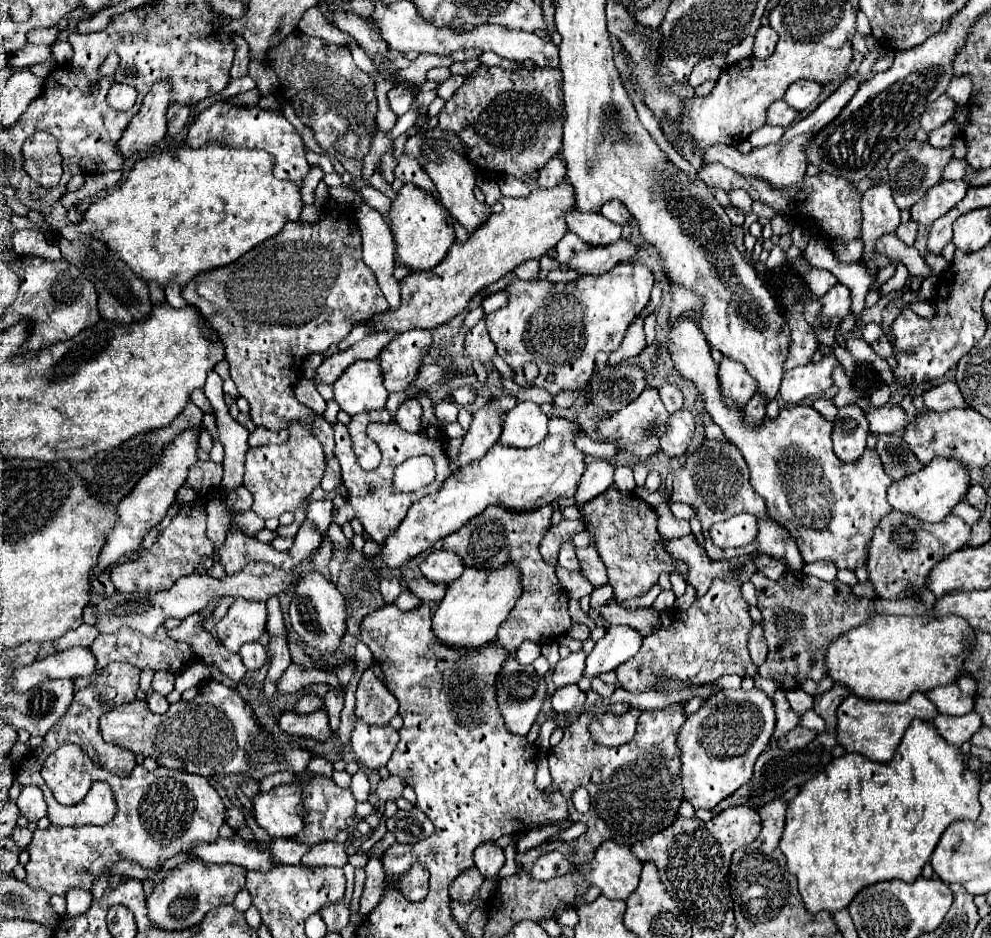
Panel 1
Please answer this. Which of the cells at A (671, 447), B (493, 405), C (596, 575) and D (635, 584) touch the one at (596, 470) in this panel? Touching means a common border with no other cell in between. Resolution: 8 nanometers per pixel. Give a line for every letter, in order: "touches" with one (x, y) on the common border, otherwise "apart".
A: apart
B: apart
C: apart
D: touches (596, 497)

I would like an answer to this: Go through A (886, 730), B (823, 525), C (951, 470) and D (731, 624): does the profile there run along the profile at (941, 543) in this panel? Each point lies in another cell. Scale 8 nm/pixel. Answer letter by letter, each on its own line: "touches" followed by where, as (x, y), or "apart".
A: apart
B: touches (873, 533)
C: touches (919, 518)
D: apart

